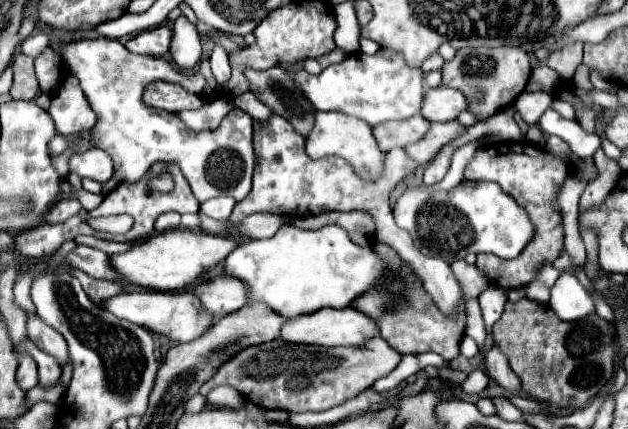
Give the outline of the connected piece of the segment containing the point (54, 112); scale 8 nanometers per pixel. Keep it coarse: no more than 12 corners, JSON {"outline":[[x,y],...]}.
{"outline":[[66,72],[48,113],[65,136],[91,129],[97,117]]}

